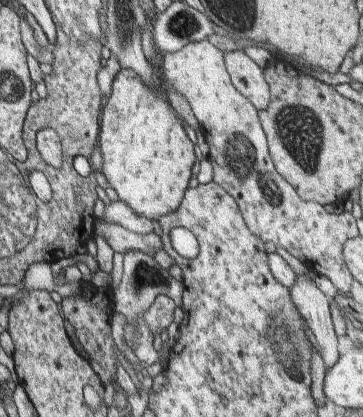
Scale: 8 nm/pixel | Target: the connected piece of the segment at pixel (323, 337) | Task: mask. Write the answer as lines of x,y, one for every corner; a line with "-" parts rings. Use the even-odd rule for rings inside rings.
306,275
296,276
296,283
289,289
290,297
299,314
303,316
318,343
317,351
323,359
324,369
334,367
339,361
337,335
329,309
330,298
324,295
314,281

